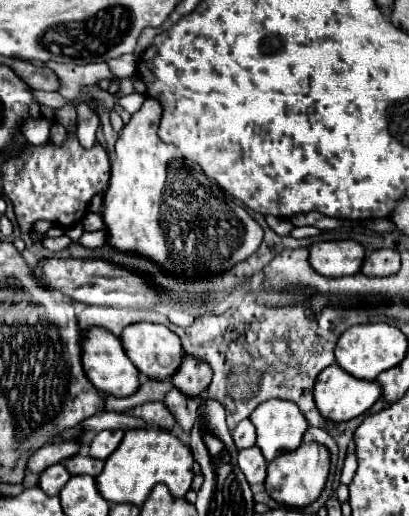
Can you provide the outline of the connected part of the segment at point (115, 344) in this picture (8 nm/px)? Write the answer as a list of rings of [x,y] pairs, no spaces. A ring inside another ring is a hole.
[[[91,327],[89,331],[81,333],[81,363],[87,379],[105,395],[127,397],[127,395],[133,395],[139,387],[137,367],[125,355],[121,341],[103,327]]]

